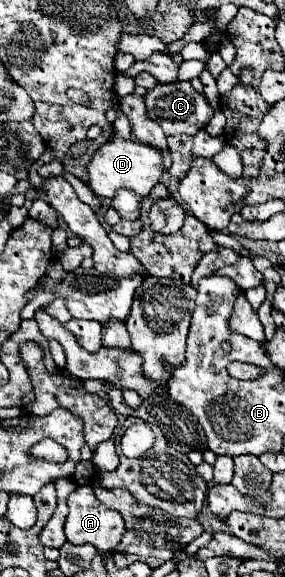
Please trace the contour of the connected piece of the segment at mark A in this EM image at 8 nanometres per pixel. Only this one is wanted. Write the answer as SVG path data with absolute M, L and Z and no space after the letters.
M77 486L77 490L71 492L67 498L67 506L69 506L69 514L65 520L67 542L71 542L71 544L93 544L101 552L113 552L117 548L121 536L125 534L125 522L117 510L107 508L105 504L101 504L95 498L91 486Z

